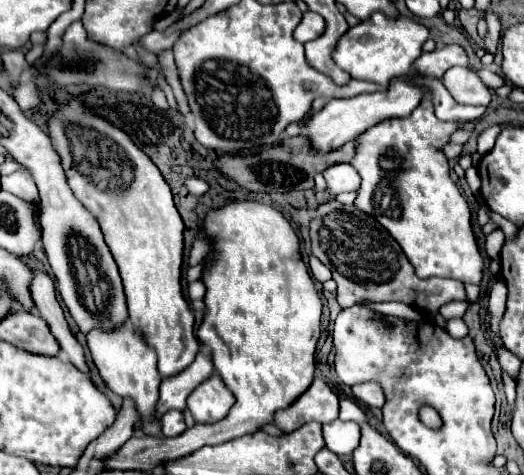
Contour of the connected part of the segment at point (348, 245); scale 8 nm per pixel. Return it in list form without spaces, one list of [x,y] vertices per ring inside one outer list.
[[[336,199],[322,203],[310,223],[310,239],[312,253],[332,271],[332,277],[338,283],[340,307],[352,307],[360,299],[402,301],[436,315],[440,305],[454,299],[466,299],[462,281],[440,277],[418,279],[392,235],[374,217],[358,211],[354,205],[340,205]]]

